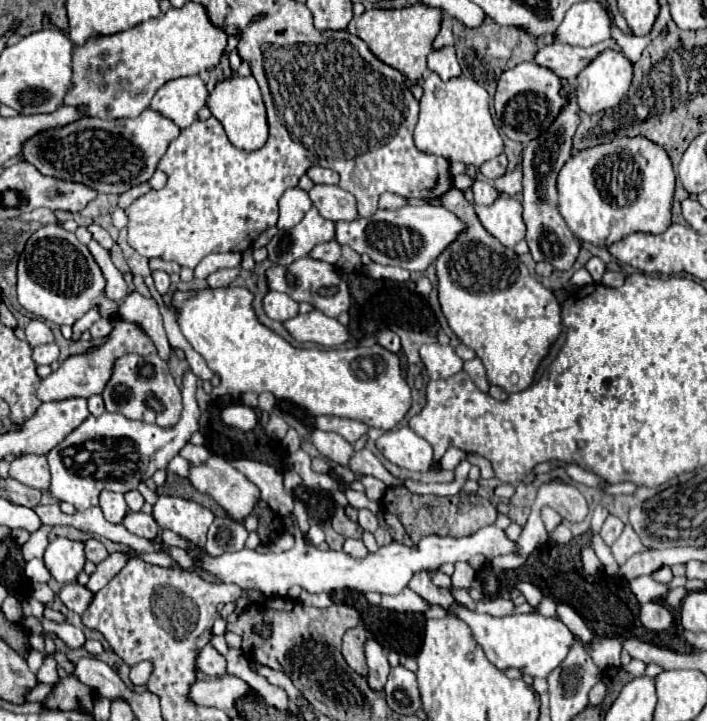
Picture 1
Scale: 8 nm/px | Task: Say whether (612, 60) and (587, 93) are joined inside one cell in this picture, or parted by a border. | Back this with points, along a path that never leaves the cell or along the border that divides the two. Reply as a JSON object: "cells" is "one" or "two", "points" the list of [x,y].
{"cells":"one","points":[[600,77]]}

